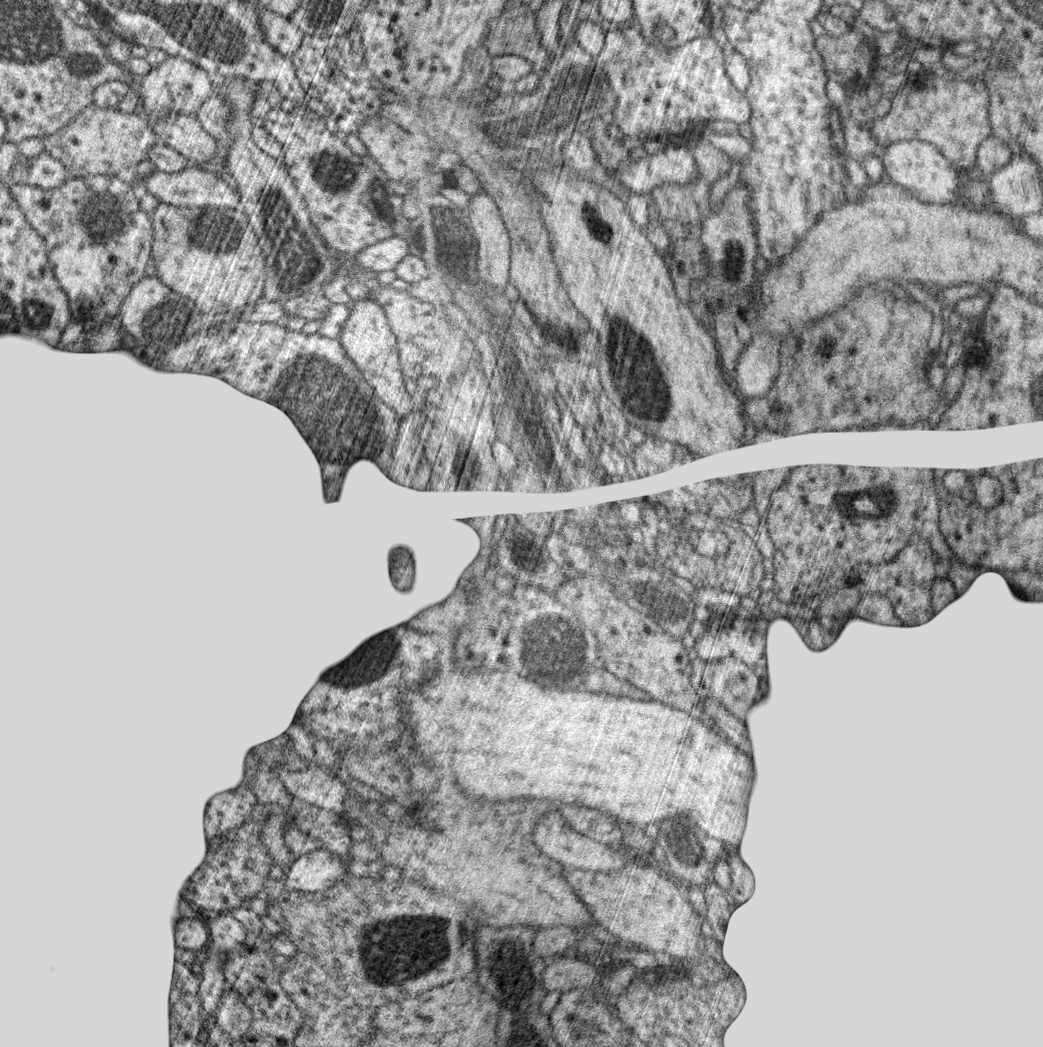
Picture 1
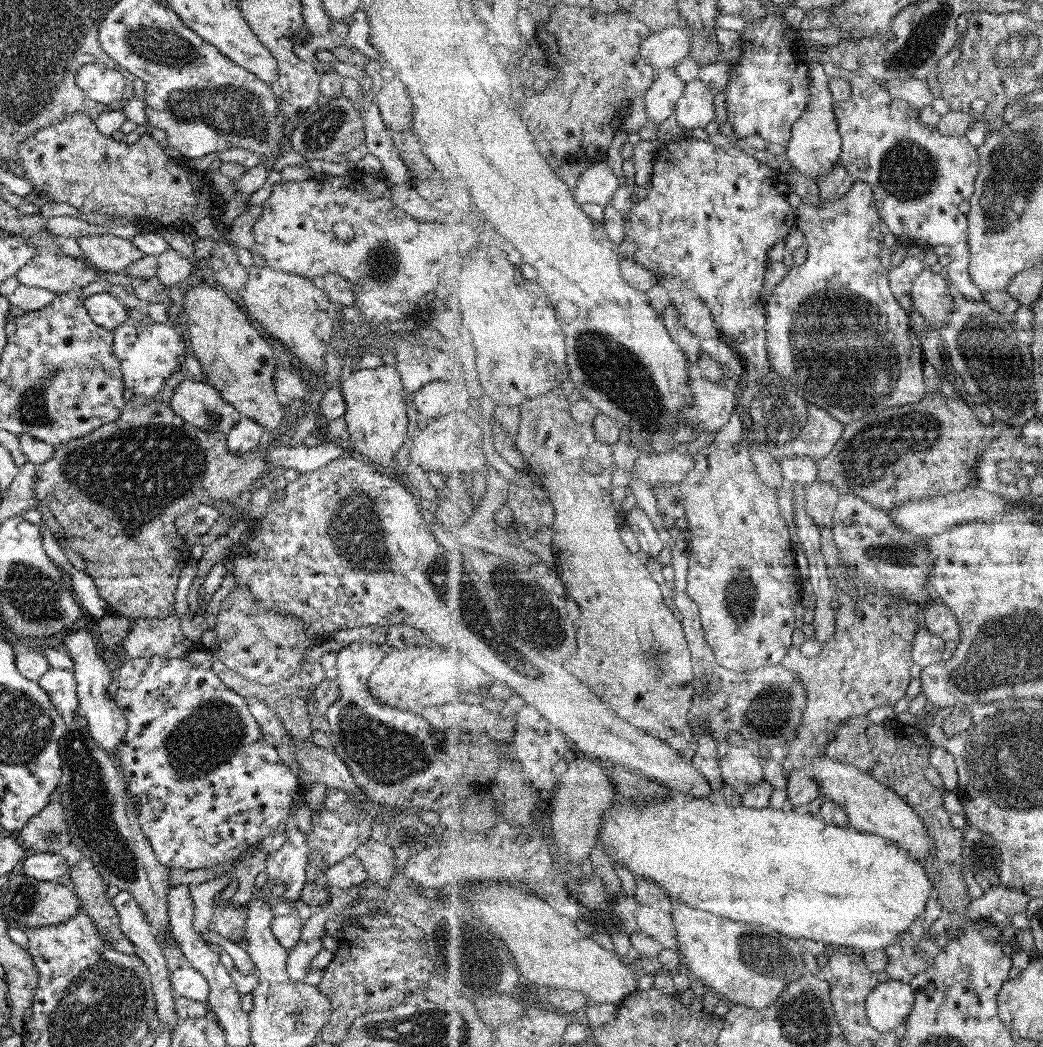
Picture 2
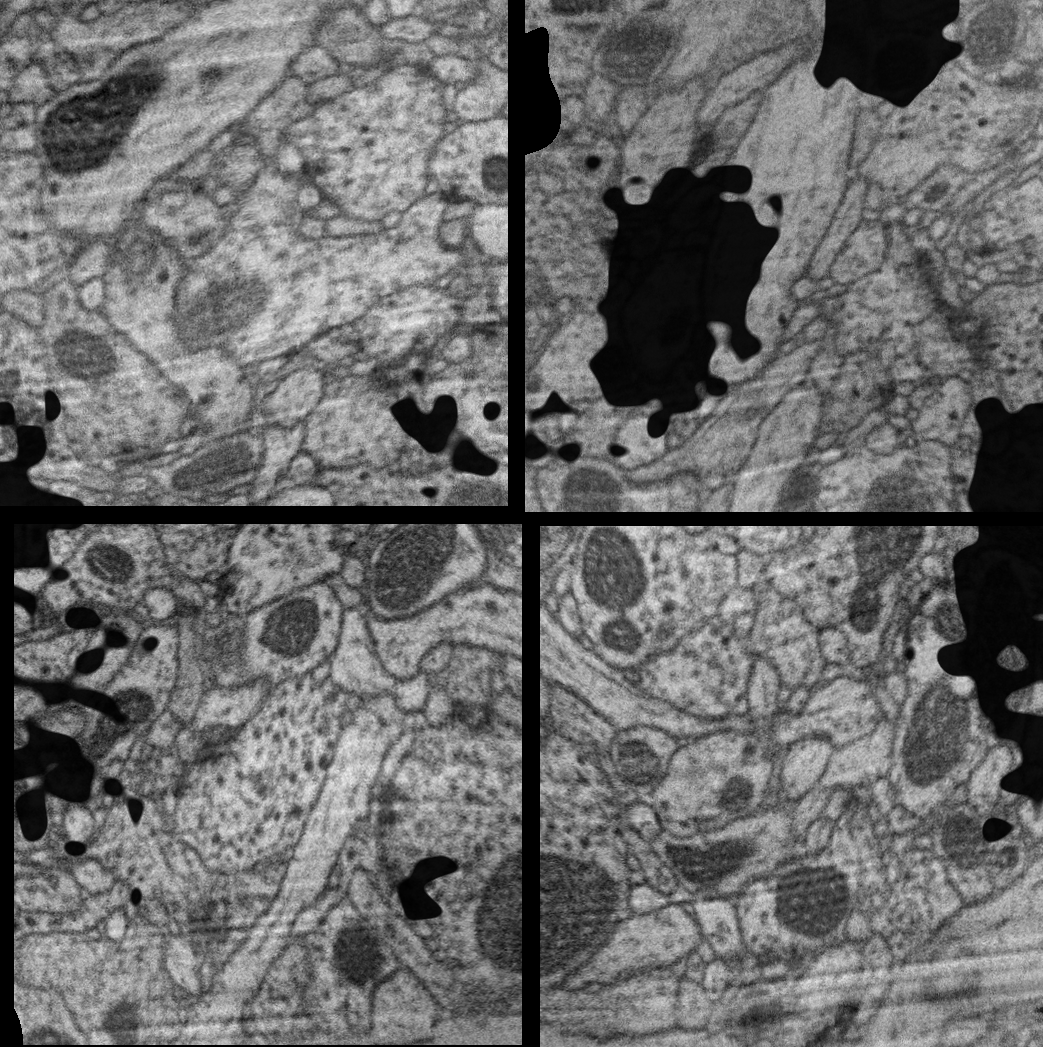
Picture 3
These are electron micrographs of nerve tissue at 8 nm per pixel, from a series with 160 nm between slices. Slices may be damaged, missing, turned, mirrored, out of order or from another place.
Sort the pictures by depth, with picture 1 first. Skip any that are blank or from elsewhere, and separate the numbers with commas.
1, 3, 2

